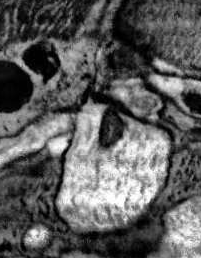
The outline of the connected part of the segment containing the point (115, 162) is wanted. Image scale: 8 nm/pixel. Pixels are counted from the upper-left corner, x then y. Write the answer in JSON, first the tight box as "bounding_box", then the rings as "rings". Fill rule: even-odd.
{"bounding_box":[56,93,172,237],"rings":[[[92,93],[84,97],[82,107],[76,113],[74,137],[68,151],[64,153],[64,173],[56,193],[56,213],[58,217],[76,233],[78,237],[102,237],[108,233],[126,233],[140,225],[152,211],[154,201],[162,193],[168,181],[168,167],[172,155],[172,137],[166,129],[148,125],[130,117],[118,105],[96,99]]]}

